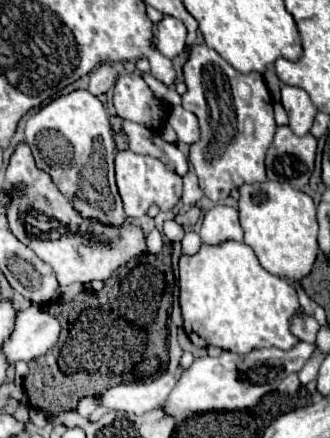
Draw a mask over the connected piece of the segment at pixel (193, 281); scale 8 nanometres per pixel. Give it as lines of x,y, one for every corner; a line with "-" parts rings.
223,242
223,246
201,246
195,256
181,256
181,312
189,340
201,348
219,346
235,354
255,348
275,346
291,350
299,338
291,332
291,318
299,312
295,288
269,274
253,250
243,242

